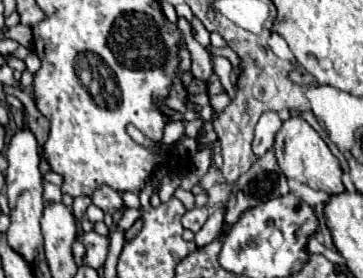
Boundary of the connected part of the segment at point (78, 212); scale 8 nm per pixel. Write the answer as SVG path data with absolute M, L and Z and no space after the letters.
M80 196L74 198L72 204L72 213L75 217L82 220L87 208L92 204L92 200L89 196Z

